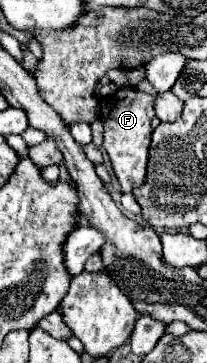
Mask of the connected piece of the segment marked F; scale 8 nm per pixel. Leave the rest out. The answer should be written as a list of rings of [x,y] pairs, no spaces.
[[[134,88],[118,90],[114,104],[102,102],[102,122],[104,122],[104,150],[112,160],[114,174],[122,186],[122,192],[132,192],[132,188],[144,184],[146,166],[148,166],[148,146],[152,136],[152,118],[154,118],[154,96],[138,92]]]

